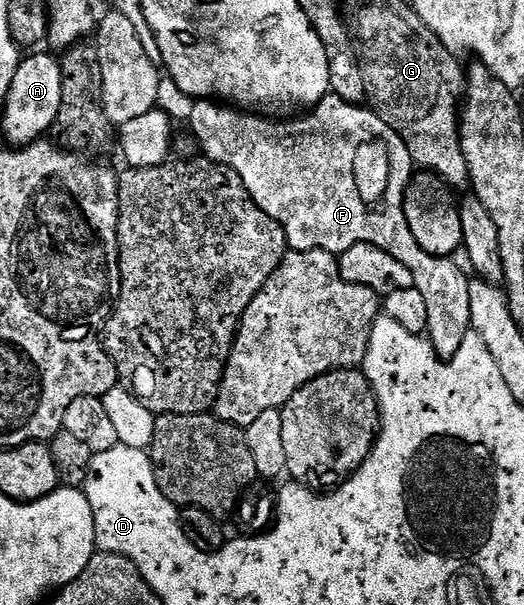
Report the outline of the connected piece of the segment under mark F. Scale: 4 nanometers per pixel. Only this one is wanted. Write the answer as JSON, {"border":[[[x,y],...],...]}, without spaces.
{"border":[[[333,93],[325,95],[313,109],[289,121],[275,121],[260,115],[243,113],[217,101],[198,101],[190,111],[190,127],[201,154],[211,163],[231,167],[248,189],[252,201],[268,217],[280,224],[286,234],[286,246],[292,251],[330,251],[335,257],[358,243],[367,243],[388,252],[412,273],[414,286],[424,293],[428,305],[426,330],[439,359],[451,359],[471,331],[470,285],[453,258],[430,256],[413,237],[404,205],[406,188],[416,171],[414,159],[404,141],[373,110],[344,101]]]}

